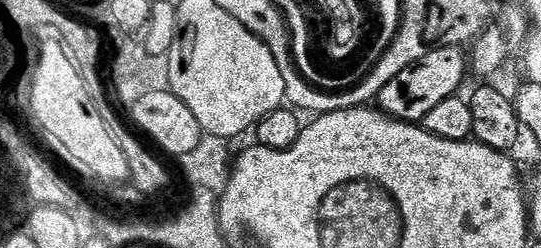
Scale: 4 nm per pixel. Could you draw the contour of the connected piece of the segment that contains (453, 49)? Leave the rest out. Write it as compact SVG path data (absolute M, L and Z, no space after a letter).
M440 44L436 50L435 47L428 49L422 60L405 68L401 76L393 76L393 80L381 88L377 99L378 109L388 118L397 118L400 122L422 123L423 118L429 116L429 111L441 104L441 100L454 98L460 93L459 85L466 74L469 74L469 58L464 47Z

